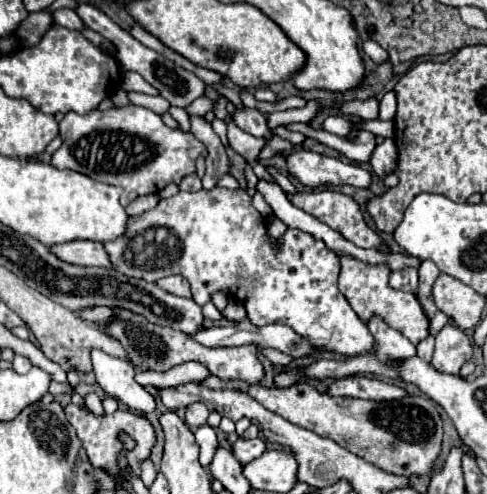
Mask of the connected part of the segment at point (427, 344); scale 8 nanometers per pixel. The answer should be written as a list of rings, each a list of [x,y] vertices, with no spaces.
[[[431,334],[417,344],[417,356],[423,358],[425,362],[431,360],[431,356],[433,356],[433,336]]]

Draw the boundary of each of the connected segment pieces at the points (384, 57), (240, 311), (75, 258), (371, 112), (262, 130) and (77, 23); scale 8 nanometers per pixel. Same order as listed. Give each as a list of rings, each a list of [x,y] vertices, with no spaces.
[[[365,40],[363,42],[363,52],[375,62],[375,64],[383,64],[389,60],[389,54],[375,42],[375,40]]]
[[[231,300],[221,314],[223,314],[223,318],[227,318],[227,320],[231,320],[231,322],[241,322],[241,320],[245,318],[245,308],[243,308],[241,302]]]
[[[73,240],[73,242],[63,242],[63,244],[53,244],[53,246],[49,246],[49,250],[59,260],[63,260],[67,264],[111,268],[109,256],[105,256],[105,250],[103,250],[103,244],[101,242]]]
[[[370,97],[366,100],[353,100],[338,106],[341,113],[363,121],[376,120],[379,112],[379,102]]]
[[[235,108],[235,112],[231,114],[231,120],[245,132],[253,134],[253,136],[263,136],[263,138],[271,138],[273,134],[267,130],[267,122],[265,122],[265,114],[261,114],[255,108]]]
[[[63,8],[63,10],[55,10],[53,12],[53,22],[55,24],[61,24],[61,26],[65,26],[65,28],[69,28],[69,30],[85,30],[85,24],[83,24],[83,20],[77,16],[77,12],[73,12],[73,10],[67,10],[67,8]]]

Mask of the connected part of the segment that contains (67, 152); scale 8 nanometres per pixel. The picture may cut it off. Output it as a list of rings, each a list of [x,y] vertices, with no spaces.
[[[129,104],[125,108],[111,108],[111,110],[93,110],[91,114],[77,114],[77,112],[69,112],[65,114],[65,118],[59,122],[59,136],[63,140],[61,148],[57,152],[53,152],[51,156],[51,164],[55,168],[69,168],[75,172],[81,172],[85,176],[93,176],[95,180],[101,180],[105,184],[113,184],[121,188],[121,204],[127,206],[131,200],[145,196],[145,194],[153,194],[163,190],[167,184],[175,182],[179,184],[185,176],[193,174],[195,170],[195,160],[197,156],[205,156],[205,146],[189,132],[181,132],[181,130],[171,130],[163,124],[161,116],[157,116],[155,112]]]

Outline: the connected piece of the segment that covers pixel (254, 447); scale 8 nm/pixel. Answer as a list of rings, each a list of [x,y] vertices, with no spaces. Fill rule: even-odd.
[[[237,438],[237,442],[233,444],[233,454],[237,456],[237,460],[241,464],[249,464],[251,460],[259,458],[265,452],[265,440],[263,438],[255,438],[255,440],[245,440],[245,438]]]

